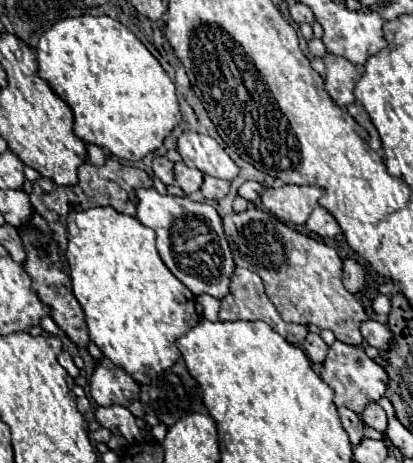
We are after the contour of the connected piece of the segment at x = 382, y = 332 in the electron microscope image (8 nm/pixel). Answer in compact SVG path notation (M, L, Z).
M367 320L361 324L361 334L379 352L387 352L393 348L393 332L391 332L391 328L387 328L387 324Z

